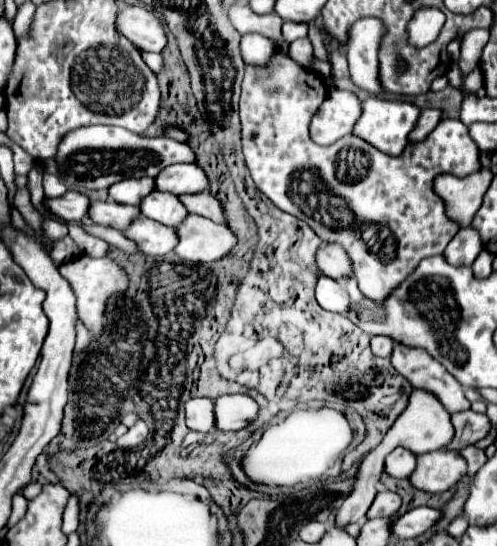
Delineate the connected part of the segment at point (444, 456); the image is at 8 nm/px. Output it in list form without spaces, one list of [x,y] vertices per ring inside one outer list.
[[[439,449],[419,455],[419,465],[411,475],[413,487],[429,493],[443,493],[467,475],[467,461],[459,451]]]

